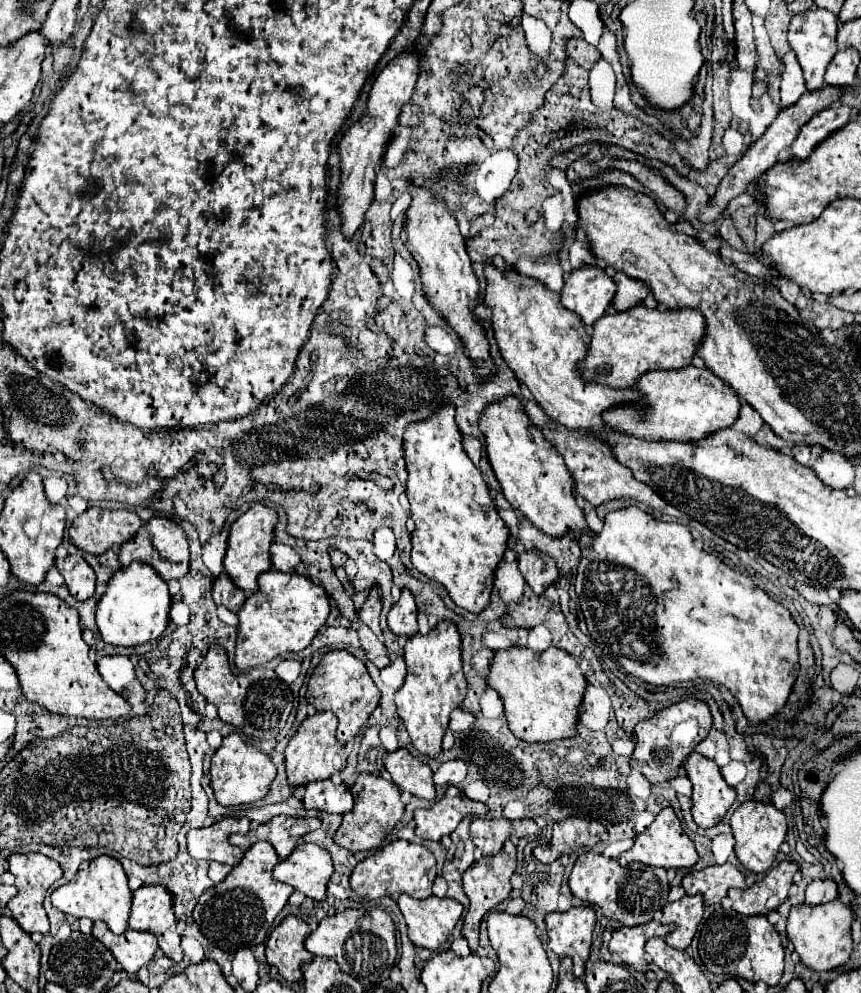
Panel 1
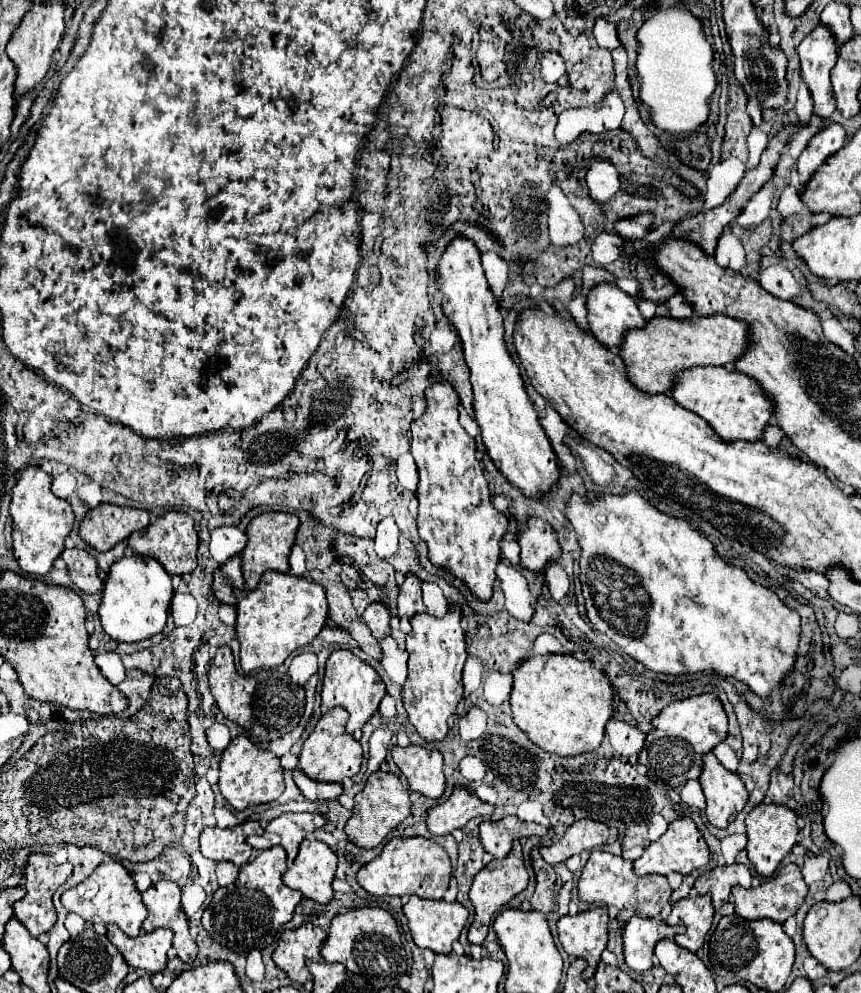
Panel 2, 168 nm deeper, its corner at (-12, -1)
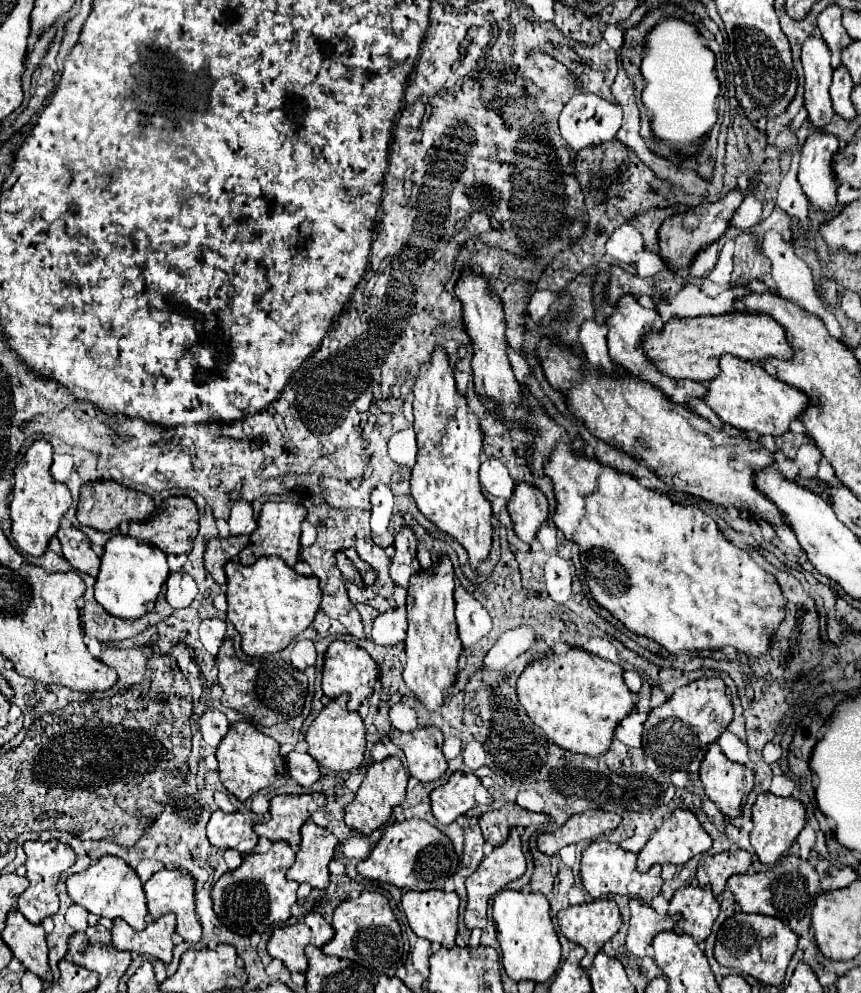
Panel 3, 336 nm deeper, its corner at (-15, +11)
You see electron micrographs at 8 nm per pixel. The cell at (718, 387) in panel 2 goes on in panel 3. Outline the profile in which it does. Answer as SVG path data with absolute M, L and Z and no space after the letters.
M724 356L720 360L720 368L722 374L708 384L708 396L704 398L704 402L708 404L708 408L712 408L718 414L722 422L734 428L746 432L758 432L758 436L770 434L776 438L788 432L790 422L800 418L810 404L804 392L780 382L778 378L772 378L760 366L760 362Z

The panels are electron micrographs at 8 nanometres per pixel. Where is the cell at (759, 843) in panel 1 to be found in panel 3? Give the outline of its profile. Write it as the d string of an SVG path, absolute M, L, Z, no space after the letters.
M764 792L756 798L752 806L752 822L754 822L754 830L750 832L750 844L754 846L754 852L758 854L760 862L772 866L798 838L800 830L806 824L806 812L802 802L794 798L778 798L770 792Z

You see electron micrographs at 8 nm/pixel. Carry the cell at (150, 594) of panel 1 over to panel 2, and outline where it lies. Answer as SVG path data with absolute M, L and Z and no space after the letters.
M135 554L121 558L111 566L109 580L105 582L99 606L103 630L117 642L139 642L163 632L173 594L175 590L171 586L171 576L157 560Z

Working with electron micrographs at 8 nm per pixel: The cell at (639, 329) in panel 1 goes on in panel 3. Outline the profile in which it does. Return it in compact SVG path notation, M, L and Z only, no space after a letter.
M730 312L724 316L698 316L698 318L672 318L664 332L652 332L644 336L644 350L648 352L648 358L660 372L666 376L672 376L674 380L696 380L696 382L710 382L720 374L720 358L724 354L742 358L742 360L766 360L766 358L778 358L778 360L792 360L792 348L786 342L784 328L766 314L754 314L754 312Z

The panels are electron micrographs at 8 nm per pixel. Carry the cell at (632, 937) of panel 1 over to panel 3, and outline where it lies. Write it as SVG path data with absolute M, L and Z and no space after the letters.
M632 898L630 900L630 928L628 928L628 936L626 936L626 948L630 954L642 958L646 956L648 946L652 944L652 938L658 932L666 932L672 930L678 916L660 916L656 910L652 910L648 904Z

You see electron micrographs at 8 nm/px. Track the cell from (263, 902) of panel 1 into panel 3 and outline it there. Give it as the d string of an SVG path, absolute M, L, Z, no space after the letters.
M274 842L272 848L264 854L248 854L244 856L242 864L226 872L216 884L212 892L212 902L214 902L214 912L220 918L224 926L230 930L242 934L242 936L252 936L254 932L262 934L266 926L282 924L290 918L290 906L296 902L296 882L286 880L286 870L294 862L294 852L288 844L284 842Z

